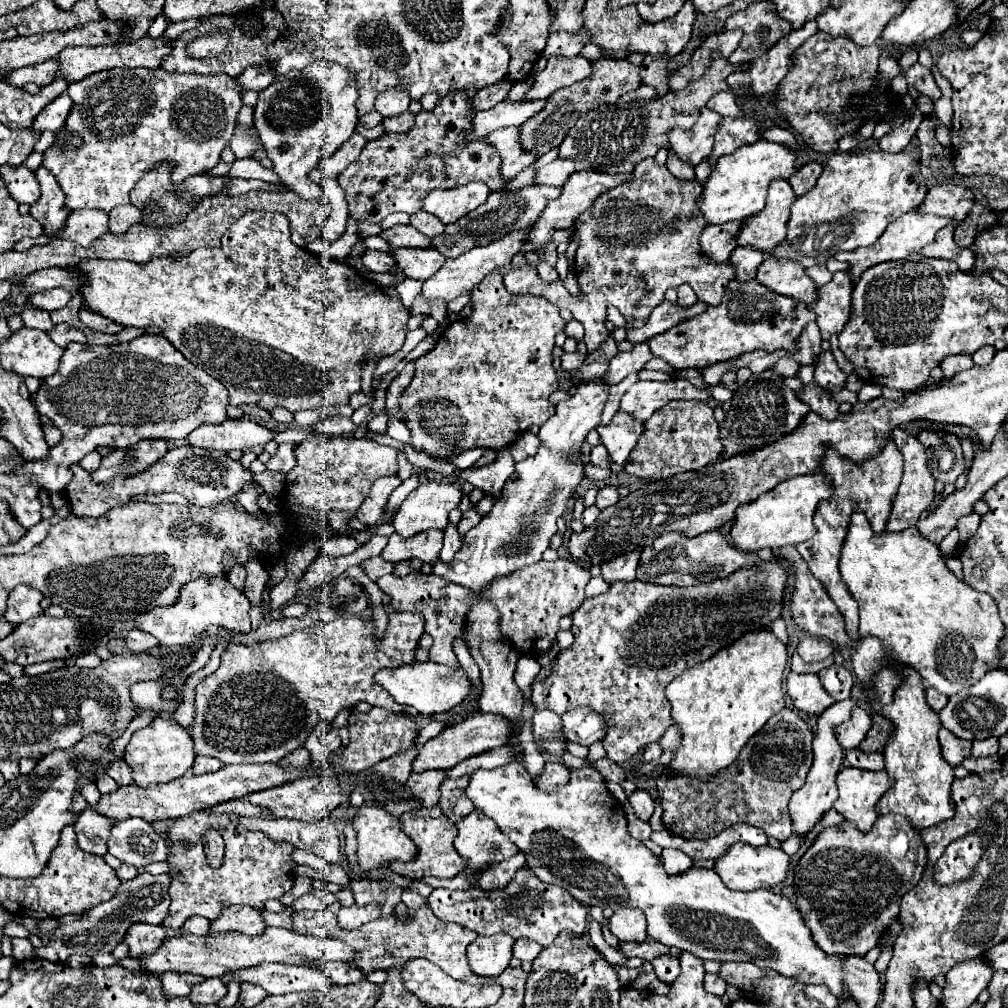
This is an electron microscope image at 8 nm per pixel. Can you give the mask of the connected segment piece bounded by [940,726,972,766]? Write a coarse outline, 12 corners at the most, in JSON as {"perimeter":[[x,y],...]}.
{"perimeter":[[940,728],[942,756],[960,764],[970,756],[972,742]]}

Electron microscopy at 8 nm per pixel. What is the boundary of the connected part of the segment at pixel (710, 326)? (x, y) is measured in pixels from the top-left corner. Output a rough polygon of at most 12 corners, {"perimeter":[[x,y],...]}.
{"perimeter":[[732,280],[720,304],[648,338],[676,370],[794,350],[806,304]]}

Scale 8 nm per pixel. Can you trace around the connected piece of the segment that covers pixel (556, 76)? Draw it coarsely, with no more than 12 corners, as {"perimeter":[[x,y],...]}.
{"perimeter":[[582,56],[552,58],[524,100],[546,100],[556,88],[590,76]]}

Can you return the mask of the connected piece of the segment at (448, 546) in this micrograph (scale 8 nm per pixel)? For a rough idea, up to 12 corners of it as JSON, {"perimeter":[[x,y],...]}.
{"perimeter":[[456,524],[444,528],[444,546],[440,550],[442,562],[452,562],[460,550],[462,536]]}

